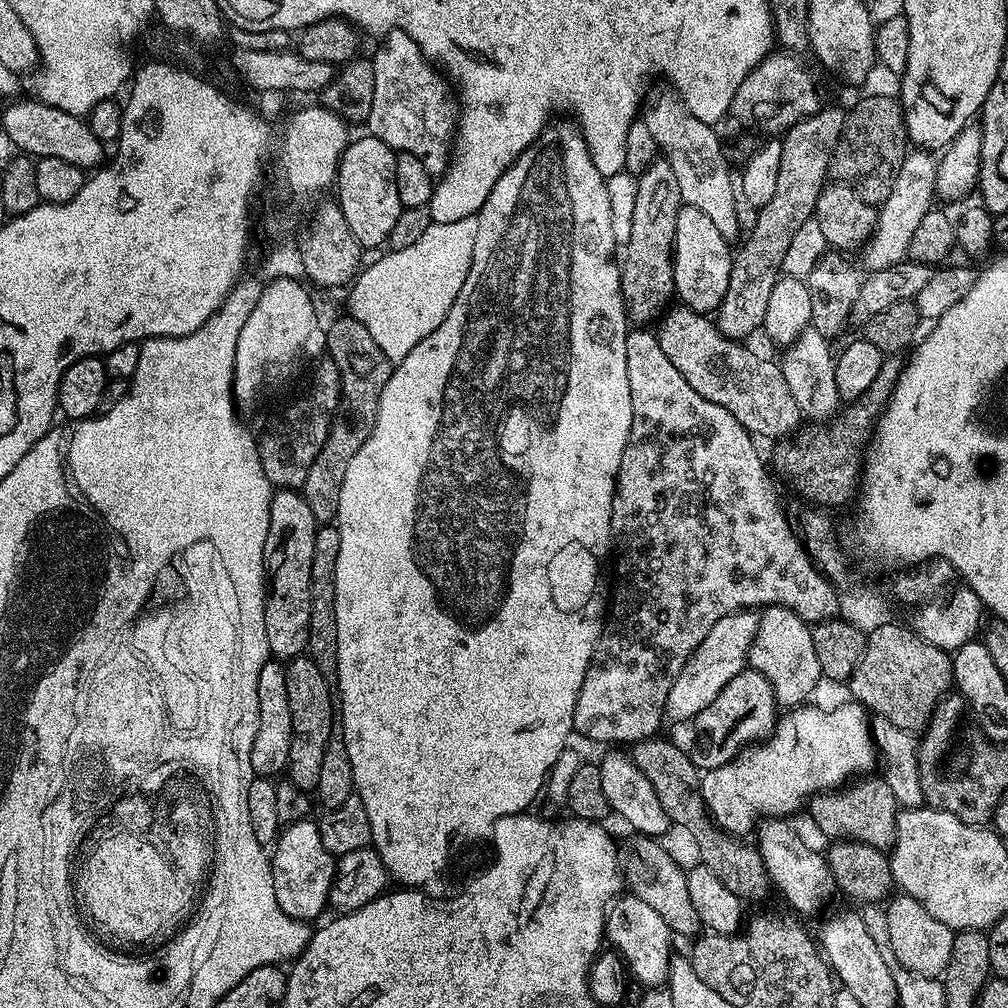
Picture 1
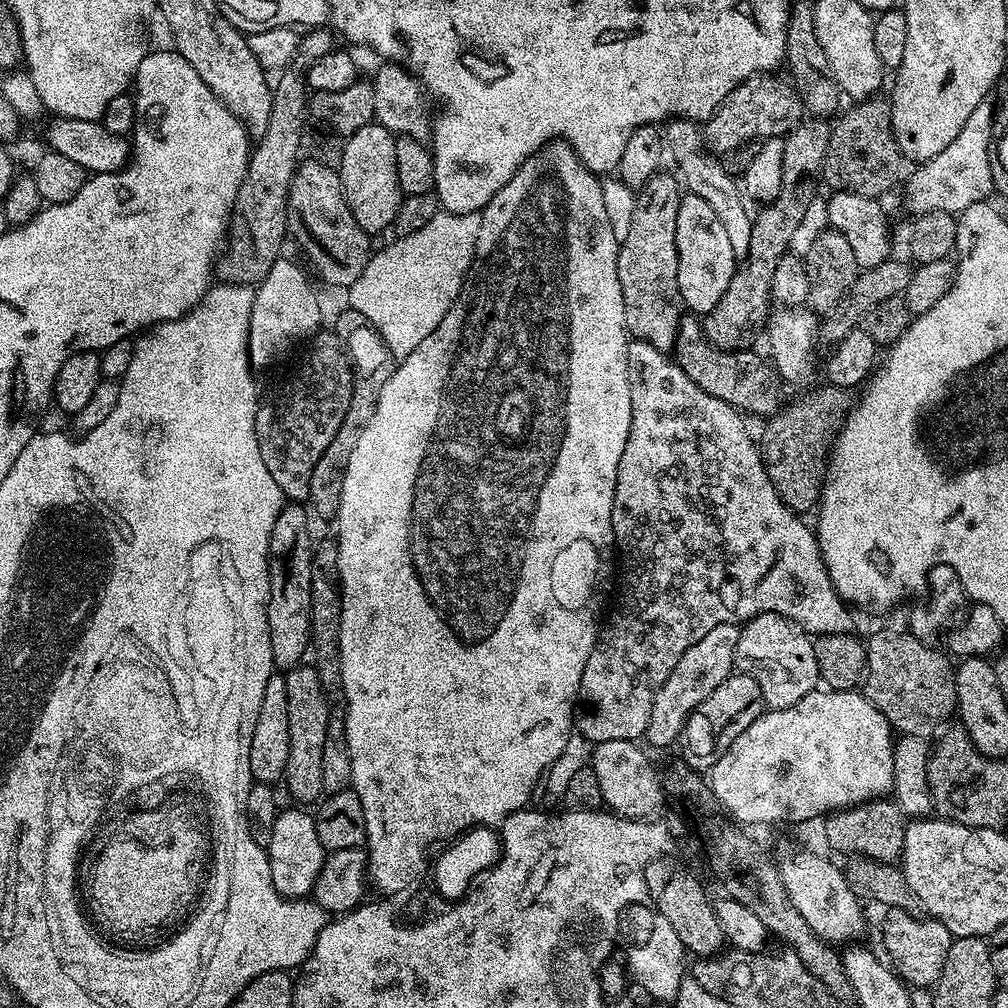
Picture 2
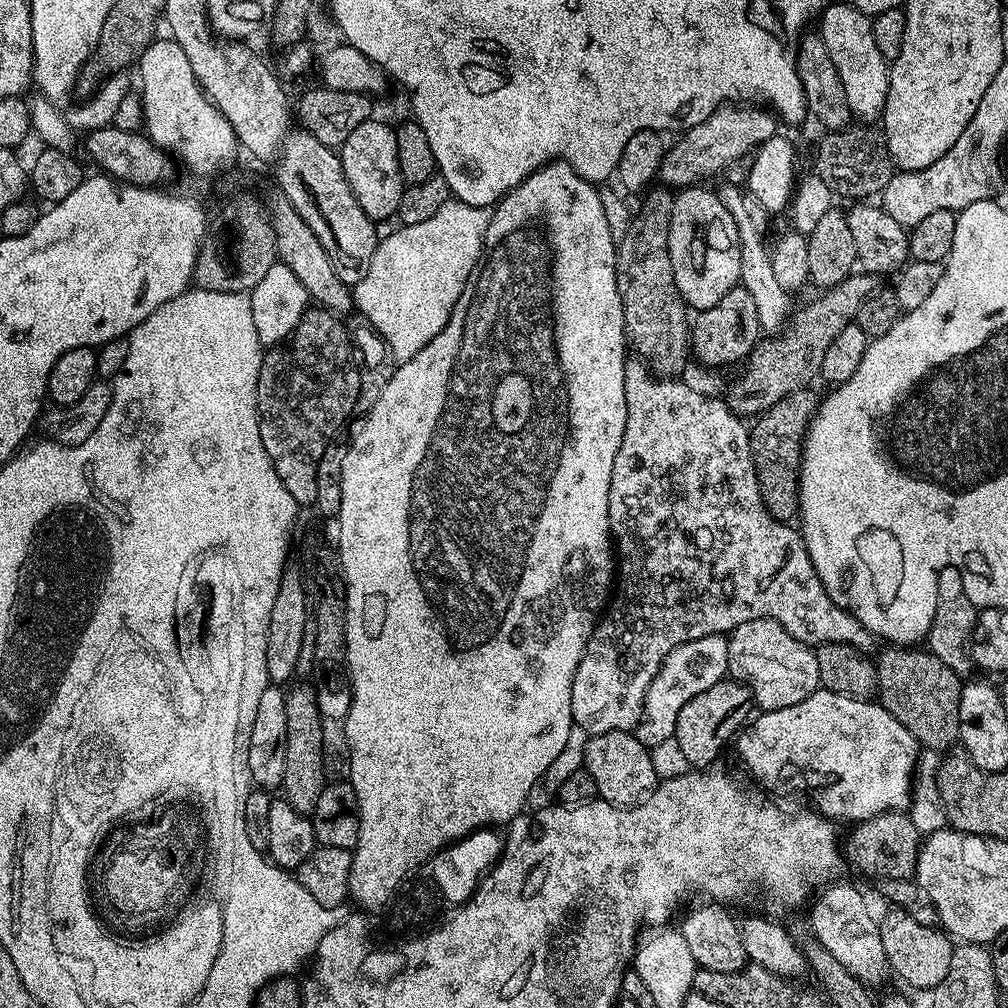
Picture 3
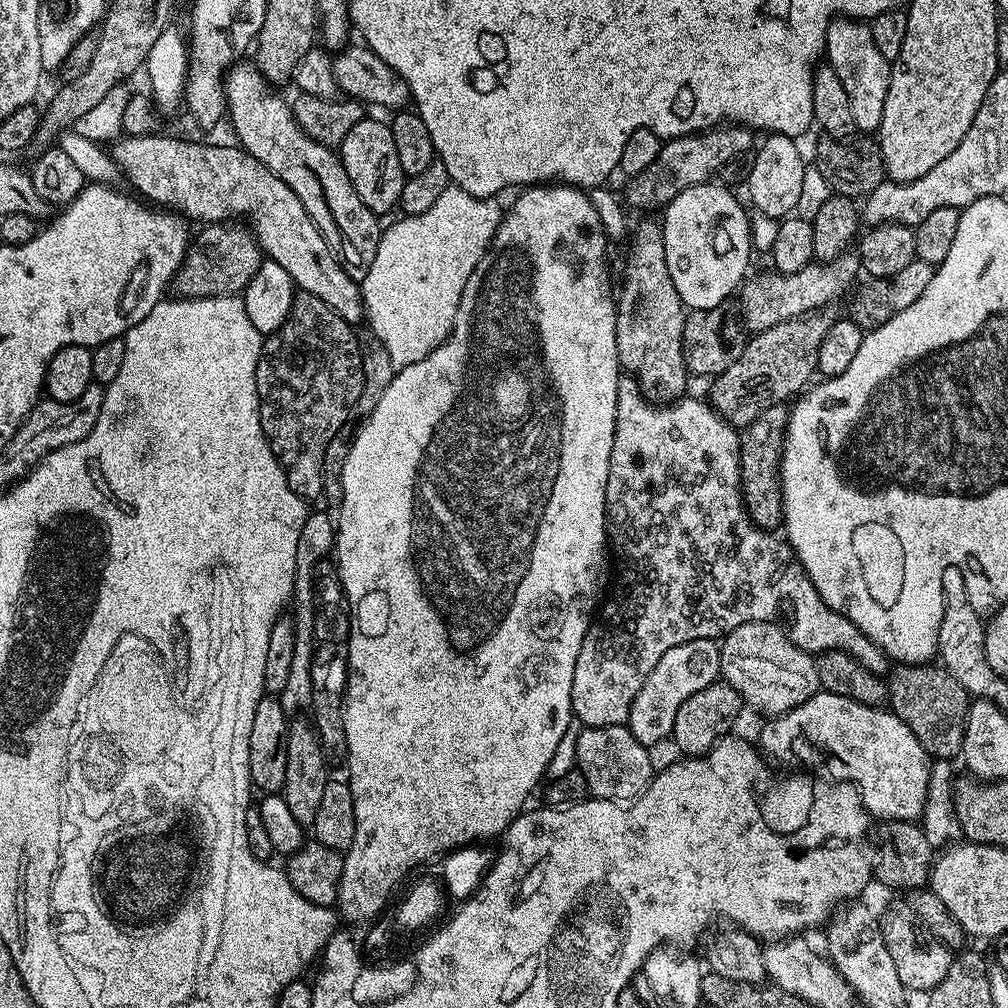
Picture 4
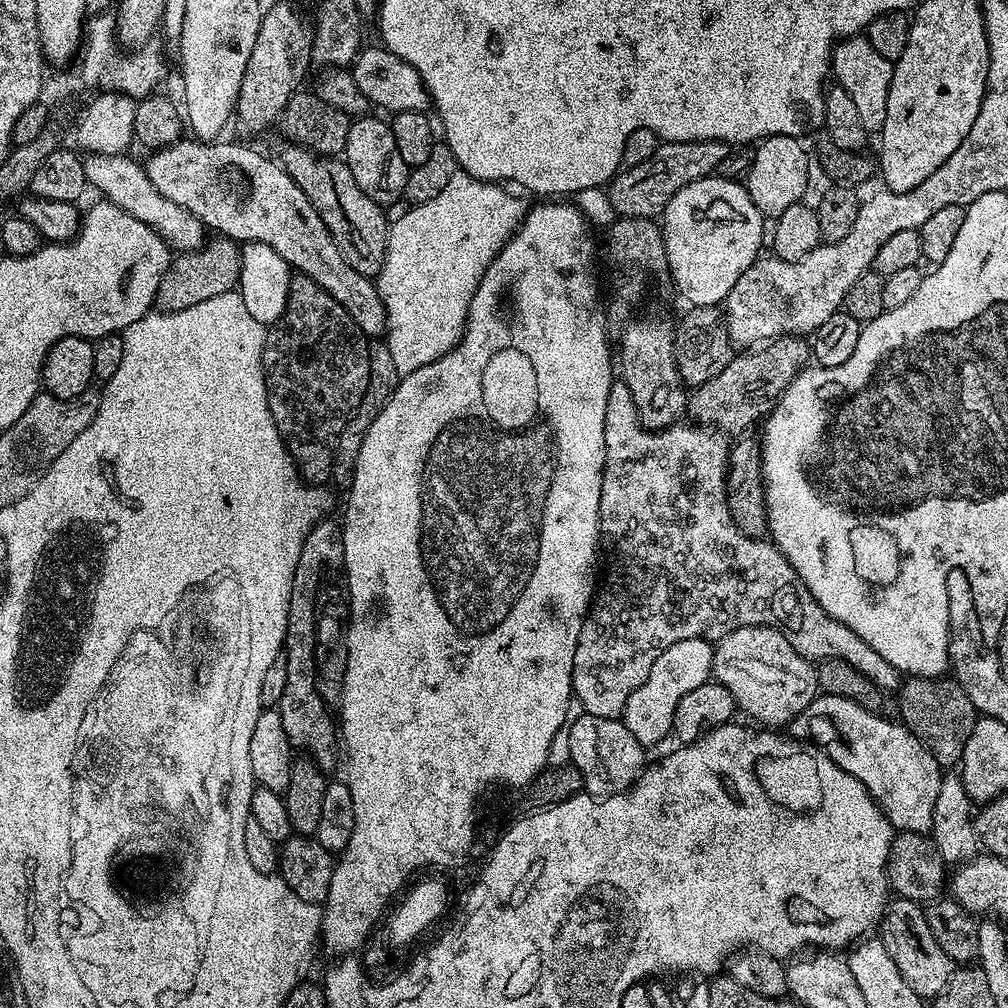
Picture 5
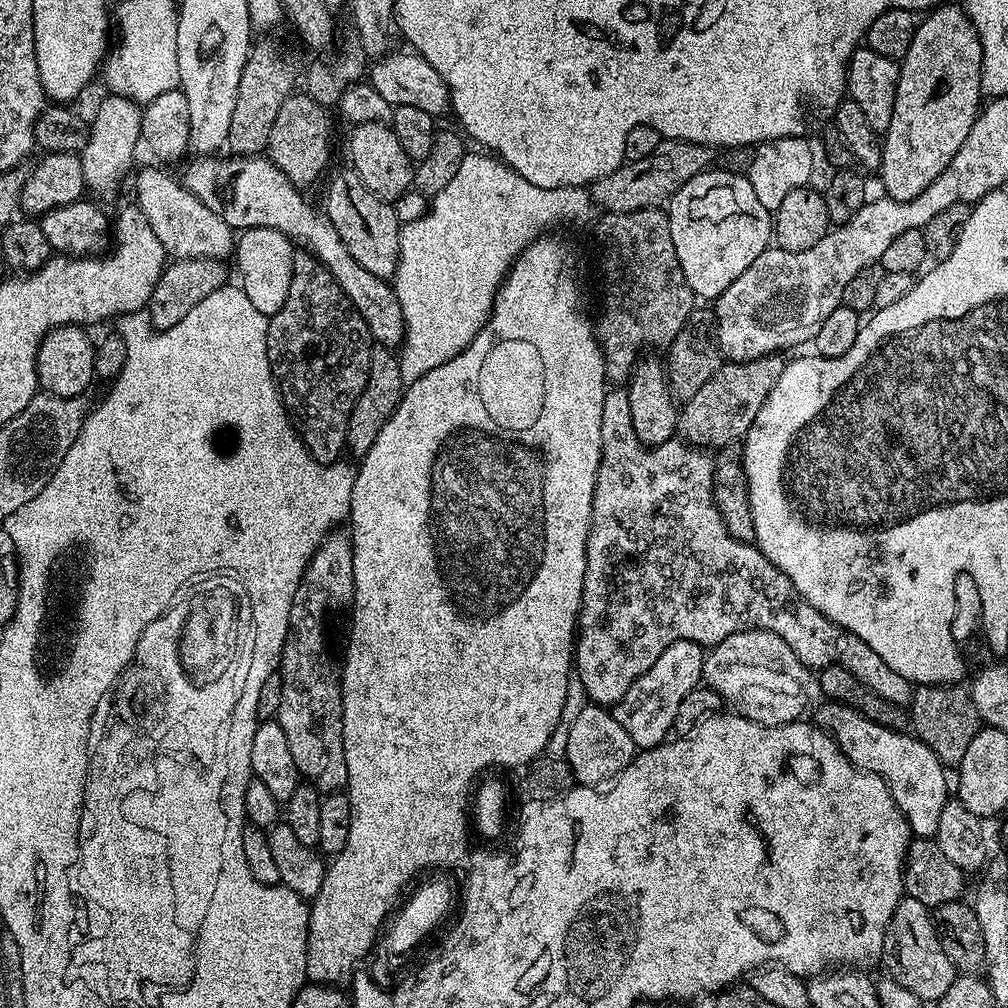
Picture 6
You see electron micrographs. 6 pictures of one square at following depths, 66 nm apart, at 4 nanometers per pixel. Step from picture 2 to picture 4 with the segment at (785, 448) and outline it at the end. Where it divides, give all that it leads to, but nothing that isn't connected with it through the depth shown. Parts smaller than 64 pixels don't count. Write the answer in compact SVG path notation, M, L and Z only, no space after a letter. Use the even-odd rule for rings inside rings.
M784 404L770 406L754 422L743 425L740 432L740 470L744 490L744 505L748 508L748 516L759 528L776 530L781 527L784 518L784 495L780 489L780 459L784 453L784 437L788 431L789 409Z

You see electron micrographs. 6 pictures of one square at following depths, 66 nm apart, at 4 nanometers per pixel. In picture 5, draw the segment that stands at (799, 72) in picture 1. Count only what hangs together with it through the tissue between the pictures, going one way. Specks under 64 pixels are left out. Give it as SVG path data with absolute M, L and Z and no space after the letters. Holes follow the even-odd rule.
M691 140L690 142L661 143L646 158L633 168L624 168L612 177L606 191L614 206L617 217L633 216L643 220L659 217L664 207L682 190L682 186L690 186L690 182L698 182L702 178L713 175L716 167L730 153L729 145L718 140Z

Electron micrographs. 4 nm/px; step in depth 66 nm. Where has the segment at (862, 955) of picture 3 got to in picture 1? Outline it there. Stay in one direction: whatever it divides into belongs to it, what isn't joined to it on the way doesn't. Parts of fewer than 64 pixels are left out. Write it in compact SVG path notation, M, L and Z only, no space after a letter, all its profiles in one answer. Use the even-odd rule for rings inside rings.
M768 818L759 825L760 857L768 871L768 879L782 895L788 899L793 913L816 912L824 904L824 899L834 892L832 871L828 868L828 861L820 856L788 825L784 818ZM764 824L764 825L763 825Z

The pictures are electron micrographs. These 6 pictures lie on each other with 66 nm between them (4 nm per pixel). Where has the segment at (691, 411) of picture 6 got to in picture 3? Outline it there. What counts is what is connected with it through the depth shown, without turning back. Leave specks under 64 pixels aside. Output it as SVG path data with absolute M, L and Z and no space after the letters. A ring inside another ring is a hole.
M863 270L853 271L833 288L821 291L820 297L810 301L801 312L799 309L794 316L796 325L793 328L787 327L779 338L761 339L743 365L744 373L728 388L728 407L741 418L755 418L774 406L774 402L786 398L786 394L809 387L812 379L820 376L822 358L826 358L830 342L855 321L862 302L878 291L876 280L875 275Z

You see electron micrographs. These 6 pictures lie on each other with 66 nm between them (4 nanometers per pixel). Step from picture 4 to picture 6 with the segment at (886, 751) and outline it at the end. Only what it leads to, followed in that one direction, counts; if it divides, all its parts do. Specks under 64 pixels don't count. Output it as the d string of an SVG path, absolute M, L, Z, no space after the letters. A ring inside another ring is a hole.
M831 702L821 703L821 708L817 710L815 723L829 733L837 746L842 750L842 754L850 761L855 768L866 772L872 772L875 776L880 776L886 782L898 810L906 818L909 828L912 830L913 837L932 838L938 830L938 822L942 822L942 810L946 802L950 799L950 776L946 773L946 766L936 757L934 750L926 746L915 735L907 731L895 732L886 726L878 726L878 722L870 722L858 710L854 710L845 704L833 704Z

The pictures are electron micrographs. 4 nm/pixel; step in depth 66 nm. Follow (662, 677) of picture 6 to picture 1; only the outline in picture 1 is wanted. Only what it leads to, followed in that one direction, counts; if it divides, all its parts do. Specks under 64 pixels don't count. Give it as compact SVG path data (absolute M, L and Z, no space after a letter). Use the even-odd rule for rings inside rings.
M741 610L731 612L730 615L718 618L718 622L714 622L710 634L702 638L694 654L690 654L686 666L682 666L678 678L674 678L674 686L670 686L670 692L664 703L664 714L669 721L695 721L697 714L706 710L706 706L710 706L710 702L714 702L714 698L722 694L722 686L726 686L726 682L730 682L734 674L738 674L746 667L748 651L754 642L759 621L760 617L755 611Z

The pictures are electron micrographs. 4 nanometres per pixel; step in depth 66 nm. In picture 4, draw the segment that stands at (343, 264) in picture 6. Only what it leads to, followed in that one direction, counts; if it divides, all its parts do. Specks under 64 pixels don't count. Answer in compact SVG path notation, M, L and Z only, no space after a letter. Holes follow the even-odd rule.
M124 134L110 148L116 167L137 188L135 191L145 201L183 214L189 221L250 222L252 234L259 242L263 255L278 262L278 266L282 266L282 270L290 274L299 291L314 294L314 298L322 298L322 302L326 302L326 306L330 306L330 310L337 312L347 324L356 326L359 325L359 320L365 319L361 285L354 278L350 278L348 269L340 263L310 214L306 214L306 206L298 202L298 194L294 194L294 190L290 190L290 186L286 186L286 182L282 182L278 174L271 172L258 158L254 158L239 146L227 148L224 144L199 144L196 140L179 140L176 136L160 135Z

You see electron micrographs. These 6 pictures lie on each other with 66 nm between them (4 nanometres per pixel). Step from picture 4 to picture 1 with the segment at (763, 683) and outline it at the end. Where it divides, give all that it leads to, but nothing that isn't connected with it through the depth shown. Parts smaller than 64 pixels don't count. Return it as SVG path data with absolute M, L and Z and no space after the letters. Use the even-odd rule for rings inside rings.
M777 604L767 605L759 617L758 630L748 651L747 667L758 670L758 674L770 682L777 705L788 710L803 705L813 695L821 678L818 657L814 655L812 628L794 614L794 610Z

